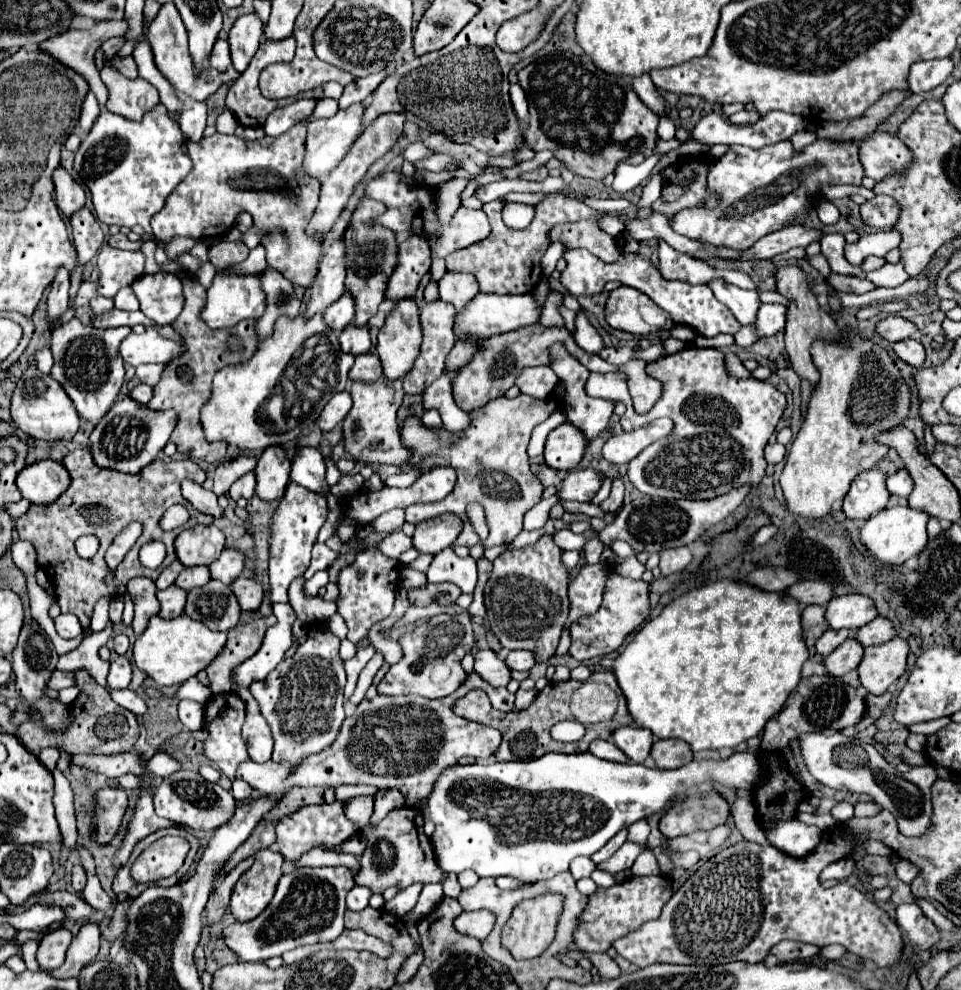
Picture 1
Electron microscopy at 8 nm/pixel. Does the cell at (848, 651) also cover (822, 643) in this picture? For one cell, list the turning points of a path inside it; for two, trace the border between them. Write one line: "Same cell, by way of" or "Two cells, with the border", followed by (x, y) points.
Two cells, with the border (821, 659), (828, 658), (830, 656), (830, 653), (833, 653), (842, 643), (844, 643), (844, 641), (847, 641), (850, 637), (855, 636)

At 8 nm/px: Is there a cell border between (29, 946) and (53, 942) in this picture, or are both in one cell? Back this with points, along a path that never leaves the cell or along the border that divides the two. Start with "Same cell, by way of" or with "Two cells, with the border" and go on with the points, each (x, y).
Two cells, with the border (39, 939), (38, 950), (36, 953), (36, 961), (38, 962), (38, 965), (40, 966), (41, 970)

